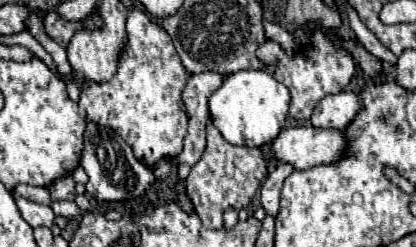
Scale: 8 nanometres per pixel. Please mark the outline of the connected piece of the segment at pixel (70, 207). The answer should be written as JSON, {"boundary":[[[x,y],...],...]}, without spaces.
{"boundary":[[[54,202],[54,214],[64,218],[74,218],[80,212],[76,202]]]}

